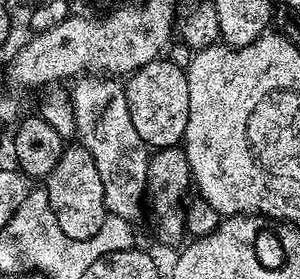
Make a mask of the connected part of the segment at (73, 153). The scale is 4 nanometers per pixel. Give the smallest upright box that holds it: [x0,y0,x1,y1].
[44,143,108,242]

